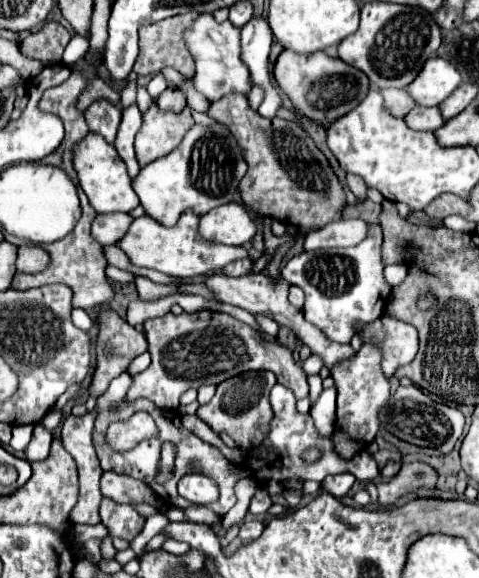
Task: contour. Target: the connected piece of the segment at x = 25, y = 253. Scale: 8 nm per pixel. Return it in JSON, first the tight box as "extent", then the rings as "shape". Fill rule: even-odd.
{"extent":[16,245,48,273],"shape":[[[24,245],[18,247],[16,267],[20,273],[36,273],[48,267],[48,253],[44,253],[38,245]]]}

